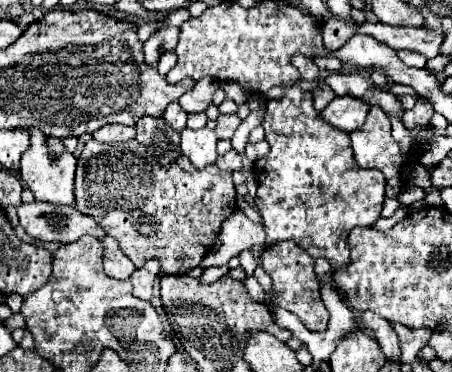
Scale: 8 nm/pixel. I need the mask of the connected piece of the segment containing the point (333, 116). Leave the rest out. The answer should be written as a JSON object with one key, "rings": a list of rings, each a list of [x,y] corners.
{"rings":[[[340,96],[340,98],[334,98],[320,112],[320,116],[336,128],[344,132],[352,132],[364,124],[368,110],[370,110],[370,104],[364,100],[358,100],[352,96]]]}

